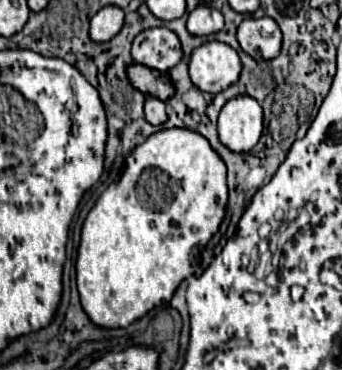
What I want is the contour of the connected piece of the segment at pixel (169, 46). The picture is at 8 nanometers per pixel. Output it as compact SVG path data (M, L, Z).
M147 28L135 36L131 56L137 64L167 72L181 60L181 44L169 28Z

